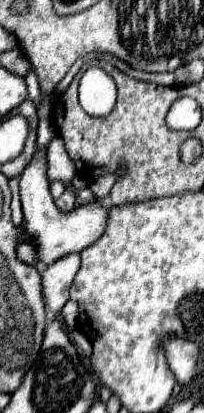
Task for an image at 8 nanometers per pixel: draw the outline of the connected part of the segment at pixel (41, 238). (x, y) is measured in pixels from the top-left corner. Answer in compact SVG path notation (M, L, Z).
M36 149L32 163L20 175L20 195L22 195L22 213L24 213L22 229L26 239L28 241L34 239L36 243L36 267L38 265L48 267L54 261L62 259L64 255L80 253L84 247L94 243L106 227L108 207L102 207L102 203L88 203L68 213L60 211L54 205L54 199L48 191L48 179L46 179L46 151Z

